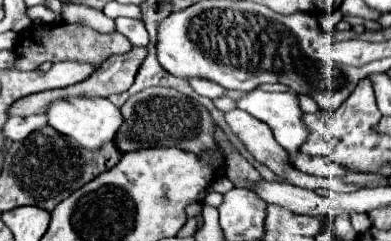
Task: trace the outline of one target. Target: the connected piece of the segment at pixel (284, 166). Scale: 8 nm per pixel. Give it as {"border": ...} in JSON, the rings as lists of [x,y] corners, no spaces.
{"border":[[[230,110],[230,112],[224,112],[224,120],[226,120],[226,124],[230,126],[230,130],[240,138],[240,142],[246,146],[246,150],[256,158],[256,162],[260,162],[260,164],[264,164],[264,166],[268,166],[276,176],[280,176],[280,178],[284,178],[288,184],[294,184],[294,186],[298,186],[298,188],[305,188],[310,190],[316,190],[318,188],[332,190],[332,192],[336,193],[348,193],[354,192],[354,190],[360,190],[362,186],[360,184],[354,184],[354,182],[344,182],[339,178],[323,178],[316,177],[312,175],[308,175],[306,173],[300,172],[296,170],[296,168],[292,168],[290,166],[290,162],[288,162],[288,154],[284,152],[284,148],[274,140],[274,136],[272,136],[272,132],[270,132],[270,128],[264,124],[264,122],[260,122],[258,118],[254,118],[254,116],[250,116],[248,112],[242,112],[242,110]]]}

